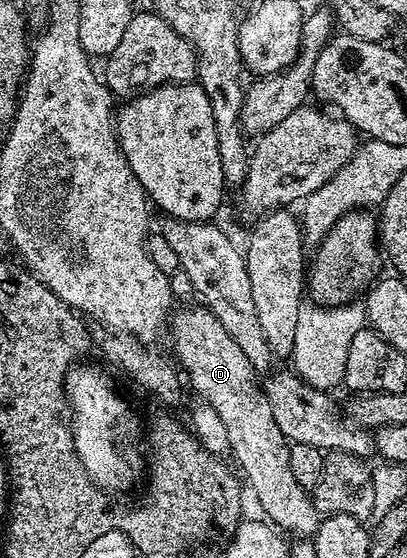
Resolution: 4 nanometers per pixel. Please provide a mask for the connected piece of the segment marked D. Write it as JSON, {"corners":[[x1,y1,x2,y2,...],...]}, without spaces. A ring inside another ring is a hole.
{"corners":[[196,303,193,309,178,309,171,314,166,333,172,336,172,349,180,360,179,368,187,384,192,384,193,391,200,396,197,398,218,411,230,438,231,460,240,464,239,472,247,488,252,488,261,511,265,513,261,514,277,530,293,533,293,538,311,538,322,517,312,504,309,490,300,486,290,472,290,443,282,431,278,431,278,423,274,423,270,399,264,393,261,378,256,378,259,377,258,370,246,355,242,355,242,347,230,339,230,331,218,323,211,309,200,303]]}

